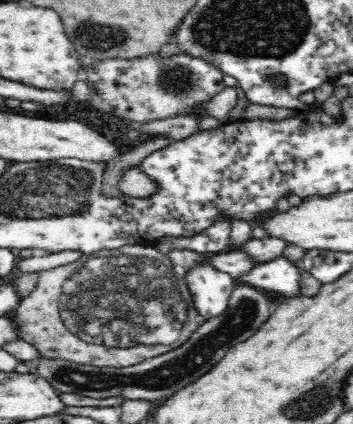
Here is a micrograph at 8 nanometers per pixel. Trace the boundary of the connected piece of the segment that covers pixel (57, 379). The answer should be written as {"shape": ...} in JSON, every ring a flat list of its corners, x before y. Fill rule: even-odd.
{"shape":[[236,283,227,306,222,314,205,319,182,345,166,354,140,361,138,364,124,368,99,367,38,355,37,359,33,360,34,374,45,380,58,393,80,394,96,400,115,396,115,398,123,398,124,401,145,400,153,403,154,406,160,405,178,390,194,384,196,379,208,374,230,348,250,340,260,326,270,318,273,302,269,294,258,287,248,283]]}

